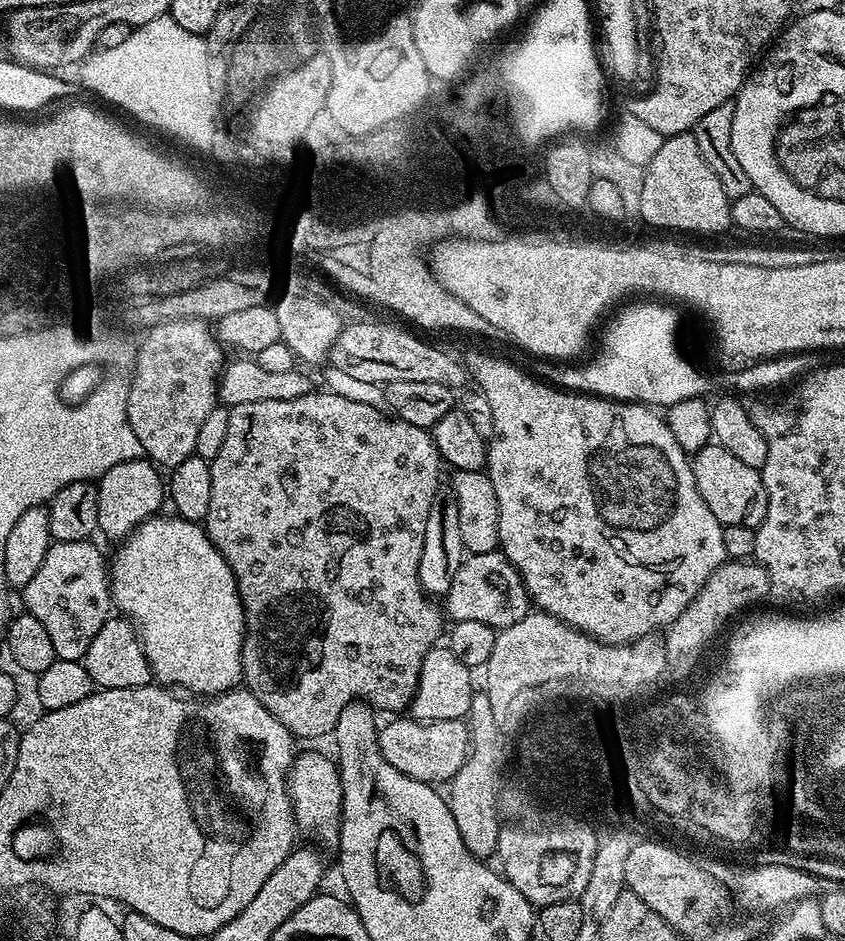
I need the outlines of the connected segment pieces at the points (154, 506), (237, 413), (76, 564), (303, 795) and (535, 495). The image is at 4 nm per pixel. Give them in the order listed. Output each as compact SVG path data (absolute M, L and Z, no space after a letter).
M147 458L118 462L102 474L96 484L98 494L98 529L105 532L113 542L129 536L143 520L157 515L166 504L166 480L161 469Z
M319 390L310 391L302 398L233 404L230 408L230 426L226 429L226 438L222 442L222 450L218 450L218 454L210 461L212 466L210 470L210 510L202 524L208 533L208 537L212 539L212 545L226 558L226 562L236 579L238 594L244 607L244 649L240 663L242 680L247 691L252 692L254 698L258 698L258 702L262 702L262 706L266 706L266 710L270 710L270 714L274 714L274 718L278 718L278 722L282 722L284 726L289 728L293 737L296 738L305 736L306 739L312 740L315 736L326 735L327 732L328 735L335 733L338 714L342 714L342 710L346 710L346 706L350 706L352 700L363 700L381 713L383 713L382 711L394 712L390 714L403 713L411 705L413 698L416 697L418 678L422 674L422 662L426 658L426 654L431 648L437 647L439 640L436 639L439 638L440 631L442 631L442 636L446 628L446 616L441 605L439 608L436 605L439 603L433 602L425 595L418 578L418 562L422 558L422 542L426 538L426 518L430 515L430 506L434 502L434 494L441 491L442 488L442 484L440 484L440 468L442 469L440 452L436 448L436 443L432 440L432 433L429 429L410 426L410 422L395 419L391 415L381 412L374 405L367 404L364 400L351 400L350 397L343 396L340 392L319 392Z
M91 539L53 542L46 550L46 558L42 558L42 566L38 566L38 574L34 574L34 578L30 578L22 590L23 611L38 618L38 622L42 622L42 627L50 633L50 643L54 645L58 660L83 661L86 650L90 650L90 642L94 642L94 634L98 634L98 630L102 630L110 618L110 609L113 607L110 568L106 560L104 564L103 554L92 543Z
M304 752L301 756L299 753L288 770L288 796L292 800L297 829L303 835L305 832L306 835L313 836L321 849L336 850L340 846L340 803L344 791L337 761L331 755L328 756L323 756L320 752Z
M496 354L472 356L466 360L466 368L474 384L476 380L475 387L484 393L486 402L490 402L490 411L494 414L496 433L490 438L486 471L494 486L494 494L498 494L498 548L518 570L531 603L539 611L548 612L551 616L566 621L572 628L588 633L592 639L613 646L635 645L648 638L644 636L658 631L663 624L664 627L671 626L688 609L690 602L694 602L706 578L710 578L710 574L714 574L714 570L725 563L726 546L722 546L724 525L703 501L702 494L695 485L689 453L684 451L678 438L674 438L667 419L655 407L647 404L625 403L622 400L604 399L602 396L553 387L532 376L519 364L512 364Z

